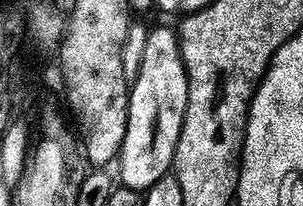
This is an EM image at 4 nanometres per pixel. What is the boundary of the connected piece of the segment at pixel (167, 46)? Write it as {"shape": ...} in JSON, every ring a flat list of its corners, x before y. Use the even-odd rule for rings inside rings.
{"shape":[[174,27,151,28,147,33,145,54,141,54,141,70,135,80,130,81,128,98,128,125,125,128,123,145,117,157,119,176,122,187,146,190,153,186,162,176,172,171,177,150,177,138,181,134,181,126,187,109,187,75,179,49,179,38]]}

